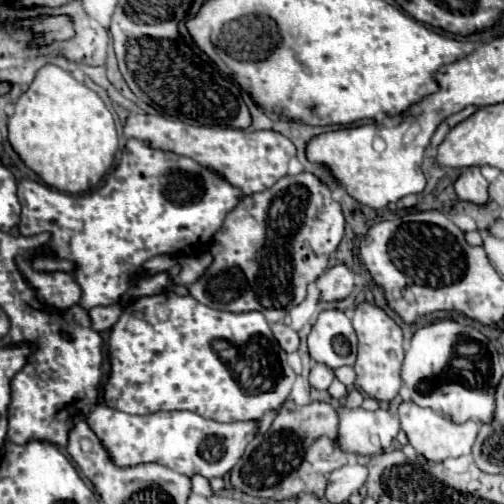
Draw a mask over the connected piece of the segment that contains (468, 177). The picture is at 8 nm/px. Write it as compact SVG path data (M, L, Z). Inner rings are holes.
M479 166L463 168L459 178L455 180L455 192L457 192L459 200L485 204L489 194L487 194L487 180L483 178L481 168Z

